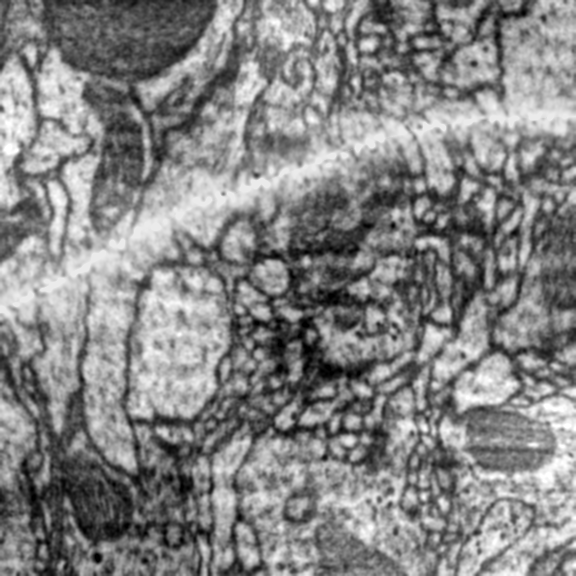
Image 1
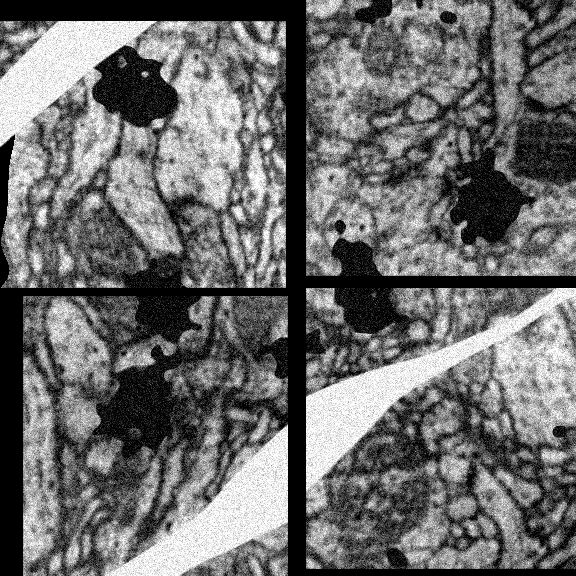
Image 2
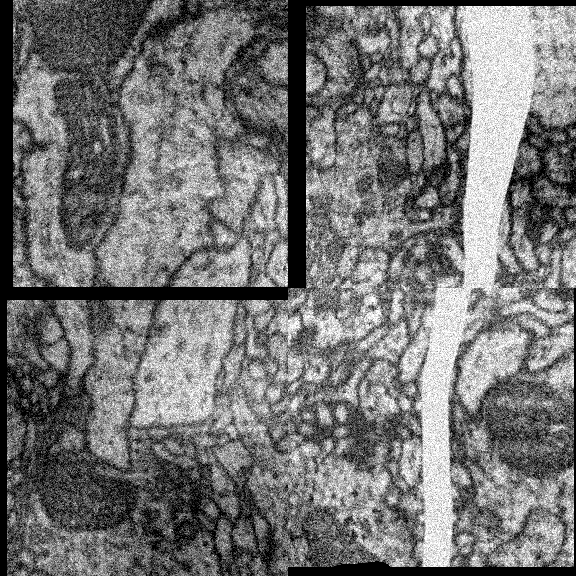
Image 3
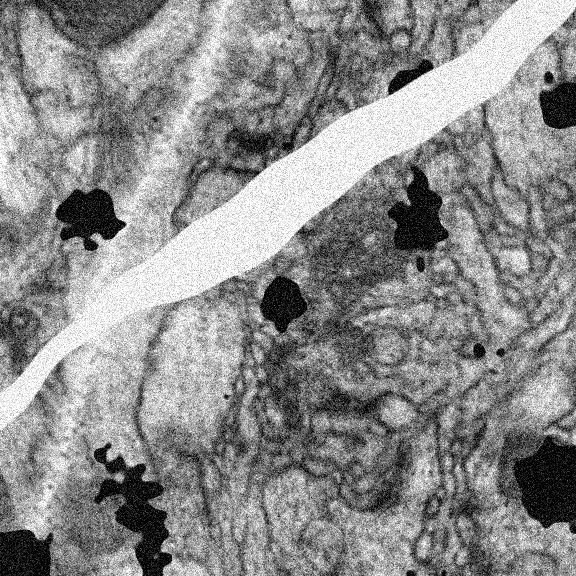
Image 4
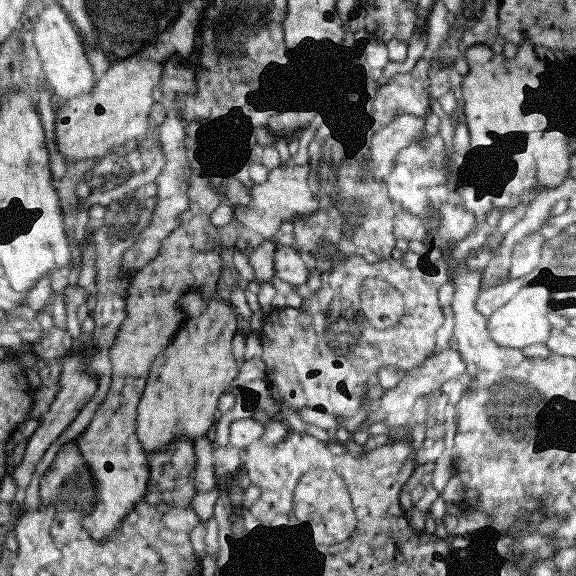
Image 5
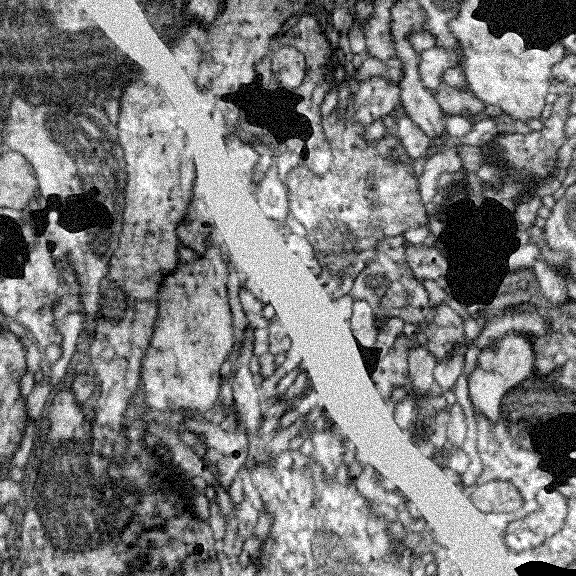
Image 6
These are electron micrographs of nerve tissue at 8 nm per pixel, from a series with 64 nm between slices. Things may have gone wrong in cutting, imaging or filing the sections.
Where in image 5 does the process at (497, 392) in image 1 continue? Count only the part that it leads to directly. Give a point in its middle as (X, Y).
(522, 323)

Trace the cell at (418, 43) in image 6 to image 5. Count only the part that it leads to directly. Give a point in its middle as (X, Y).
(397, 50)

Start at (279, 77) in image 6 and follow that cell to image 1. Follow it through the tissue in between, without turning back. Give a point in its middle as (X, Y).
(282, 17)

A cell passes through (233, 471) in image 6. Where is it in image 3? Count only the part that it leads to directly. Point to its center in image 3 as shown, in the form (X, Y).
(221, 485)

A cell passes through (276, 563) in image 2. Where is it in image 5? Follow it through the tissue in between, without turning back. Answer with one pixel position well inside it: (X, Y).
(261, 259)

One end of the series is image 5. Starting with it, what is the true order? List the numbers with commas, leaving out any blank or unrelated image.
5, 2, 4, 1, 3, 6

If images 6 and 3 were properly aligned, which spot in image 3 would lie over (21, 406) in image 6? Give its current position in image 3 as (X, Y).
(18, 424)

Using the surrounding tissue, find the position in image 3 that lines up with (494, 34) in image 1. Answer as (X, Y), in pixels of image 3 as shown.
(461, 37)

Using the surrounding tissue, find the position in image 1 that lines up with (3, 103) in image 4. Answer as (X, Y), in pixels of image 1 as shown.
(13, 127)

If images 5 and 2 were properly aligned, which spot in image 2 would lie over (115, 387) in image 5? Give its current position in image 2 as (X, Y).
(128, 158)

